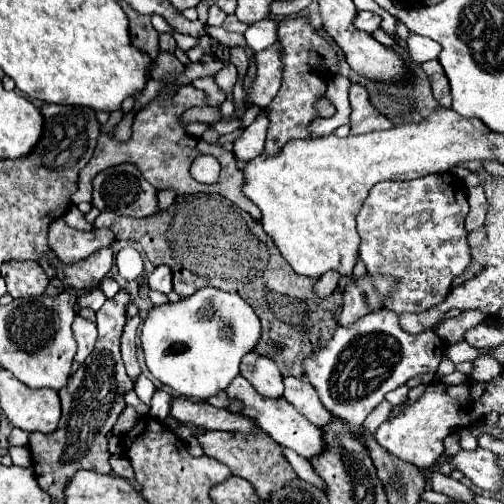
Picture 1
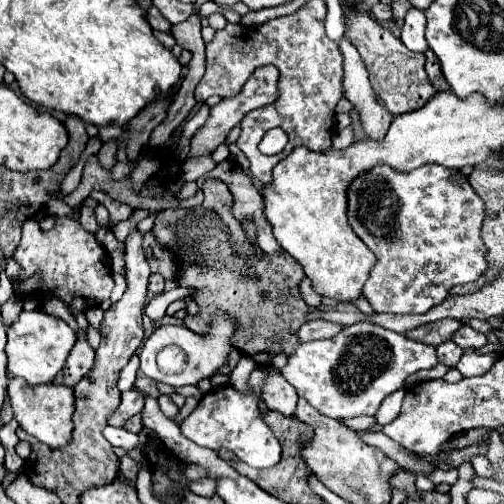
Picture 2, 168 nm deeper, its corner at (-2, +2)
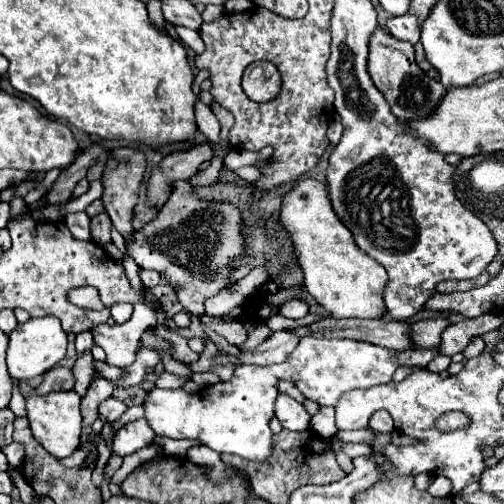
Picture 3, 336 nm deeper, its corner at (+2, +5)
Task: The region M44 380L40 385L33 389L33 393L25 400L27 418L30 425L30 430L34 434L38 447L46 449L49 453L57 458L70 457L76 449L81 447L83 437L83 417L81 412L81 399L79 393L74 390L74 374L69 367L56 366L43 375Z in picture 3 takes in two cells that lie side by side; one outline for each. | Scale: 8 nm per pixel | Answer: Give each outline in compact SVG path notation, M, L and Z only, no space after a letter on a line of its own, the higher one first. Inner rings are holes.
M53 367L43 375L43 378L42 383L33 389L33 392L45 395L51 392L74 390L74 374L69 367Z
M73 390L51 392L45 395L33 392L27 397L25 400L27 418L38 447L46 449L52 456L59 459L70 457L76 449L81 447L83 437L81 399L82 396Z

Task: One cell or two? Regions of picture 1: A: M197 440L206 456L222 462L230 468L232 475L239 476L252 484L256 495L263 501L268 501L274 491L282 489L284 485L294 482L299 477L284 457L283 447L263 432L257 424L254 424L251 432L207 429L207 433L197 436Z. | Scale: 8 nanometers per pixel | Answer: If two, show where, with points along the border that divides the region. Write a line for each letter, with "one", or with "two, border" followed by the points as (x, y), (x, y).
A: one

